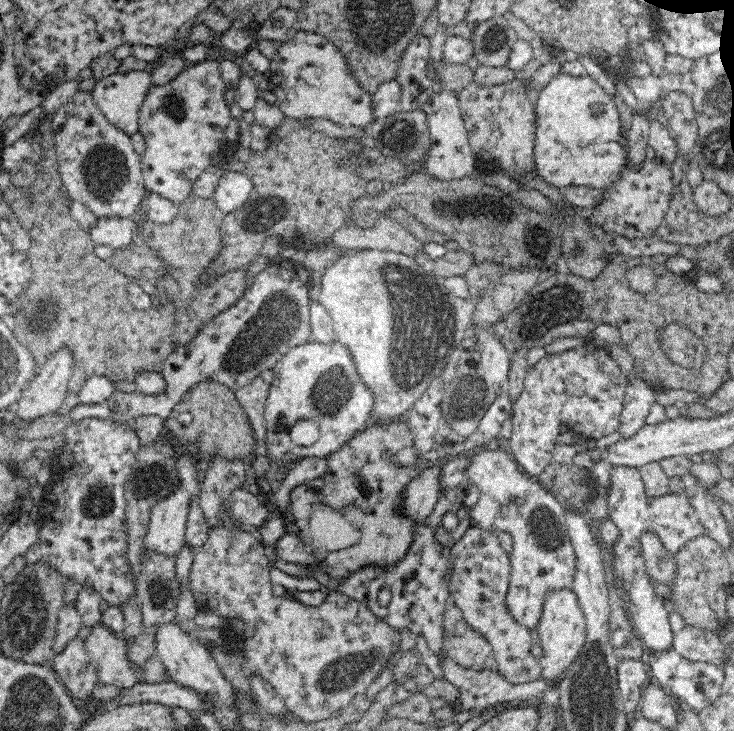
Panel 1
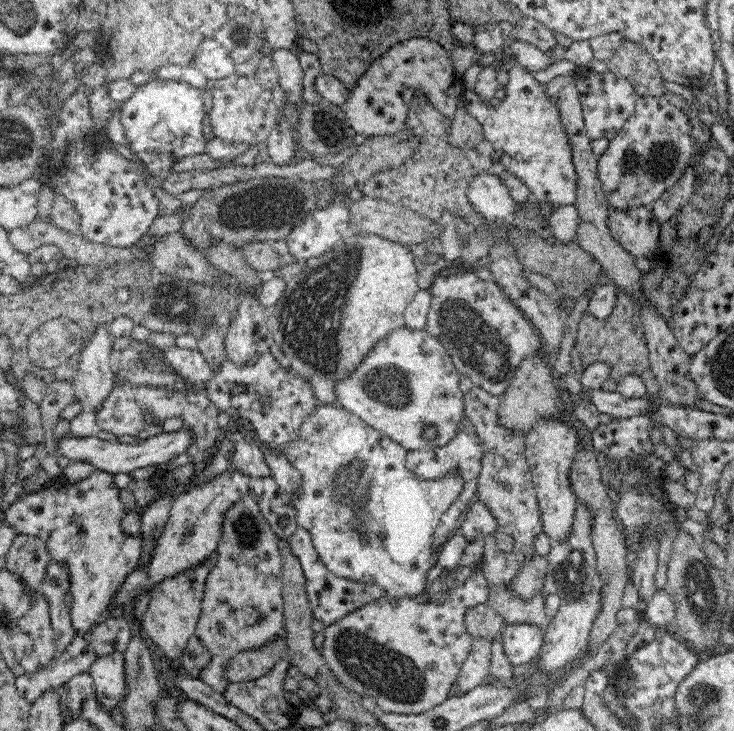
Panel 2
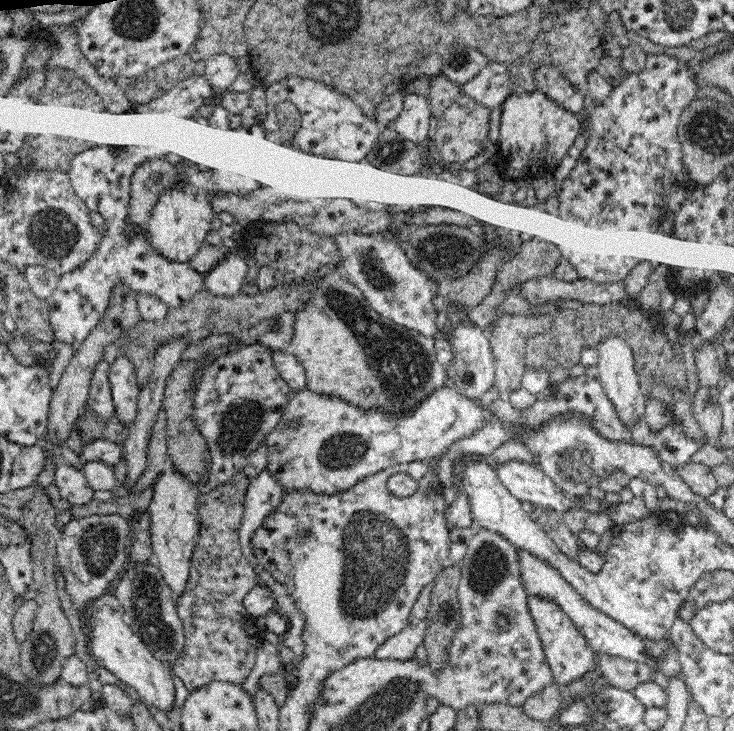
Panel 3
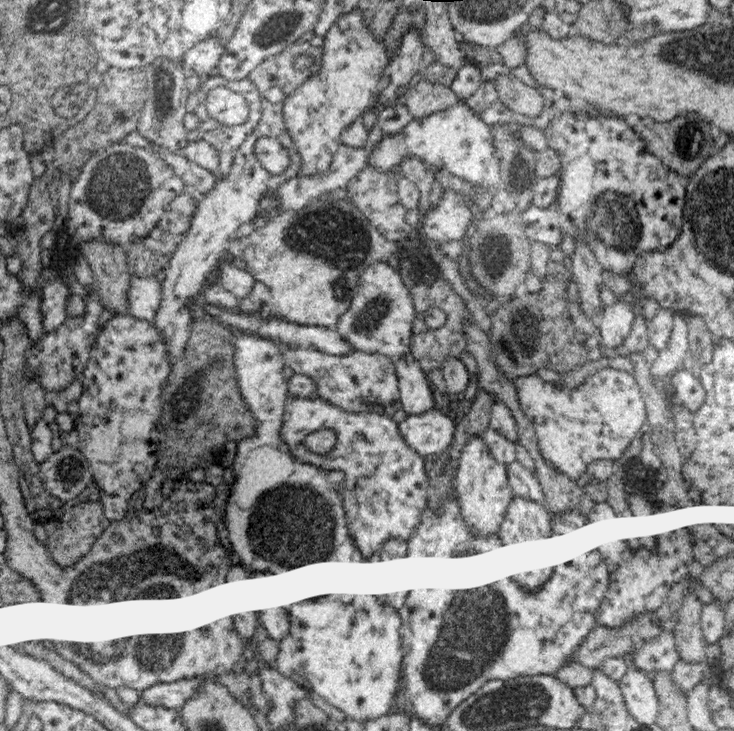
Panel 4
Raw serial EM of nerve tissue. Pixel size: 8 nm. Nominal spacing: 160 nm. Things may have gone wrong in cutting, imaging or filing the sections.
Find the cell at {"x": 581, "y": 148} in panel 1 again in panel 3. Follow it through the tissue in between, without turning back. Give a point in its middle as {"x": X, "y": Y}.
{"x": 535, "y": 136}

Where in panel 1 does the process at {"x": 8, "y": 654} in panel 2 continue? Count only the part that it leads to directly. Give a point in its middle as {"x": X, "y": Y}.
{"x": 699, "y": 645}

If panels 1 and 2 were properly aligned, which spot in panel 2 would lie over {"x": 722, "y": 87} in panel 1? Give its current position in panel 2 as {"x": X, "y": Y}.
{"x": 11, "y": 87}

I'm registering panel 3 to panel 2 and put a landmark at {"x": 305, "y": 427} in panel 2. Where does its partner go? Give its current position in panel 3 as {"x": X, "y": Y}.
{"x": 418, "y": 484}

